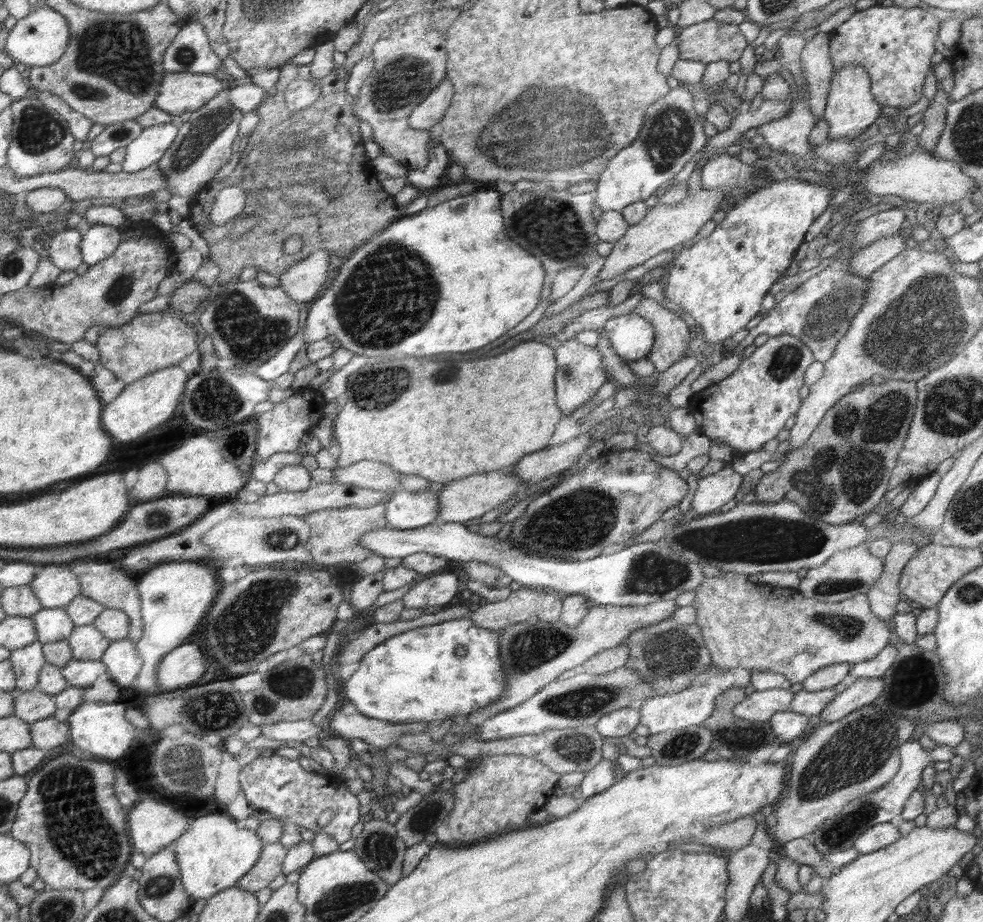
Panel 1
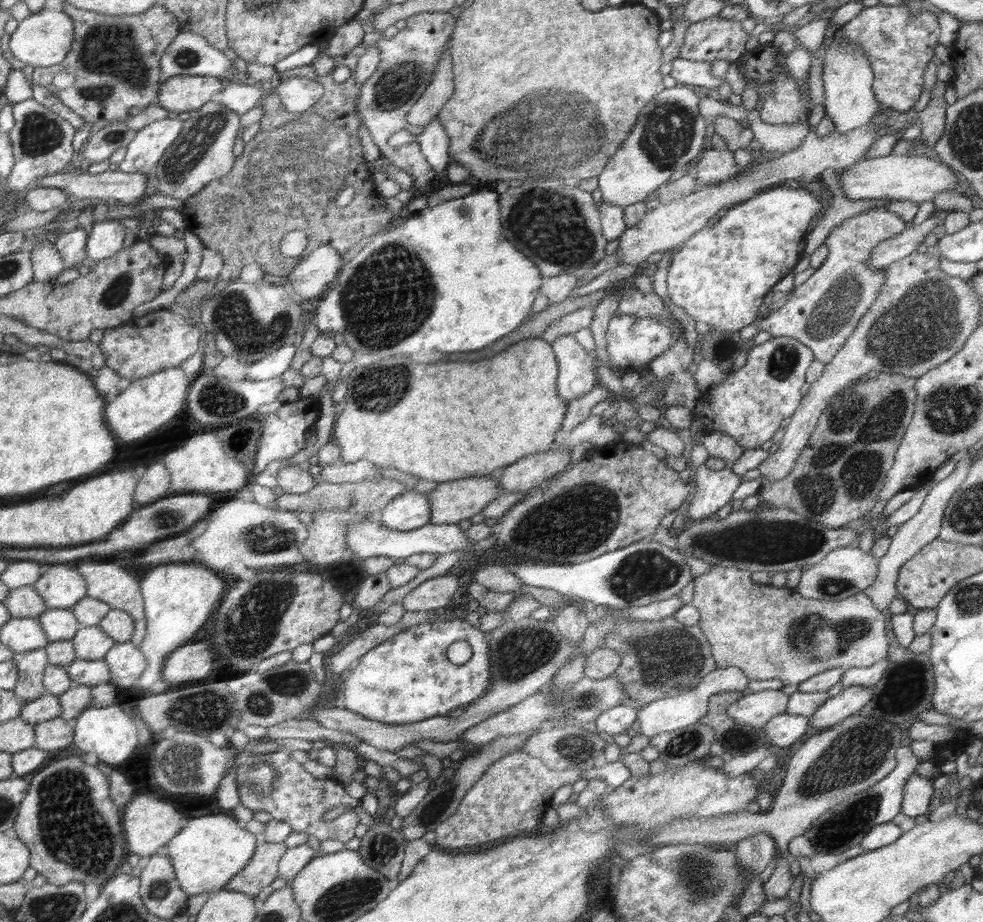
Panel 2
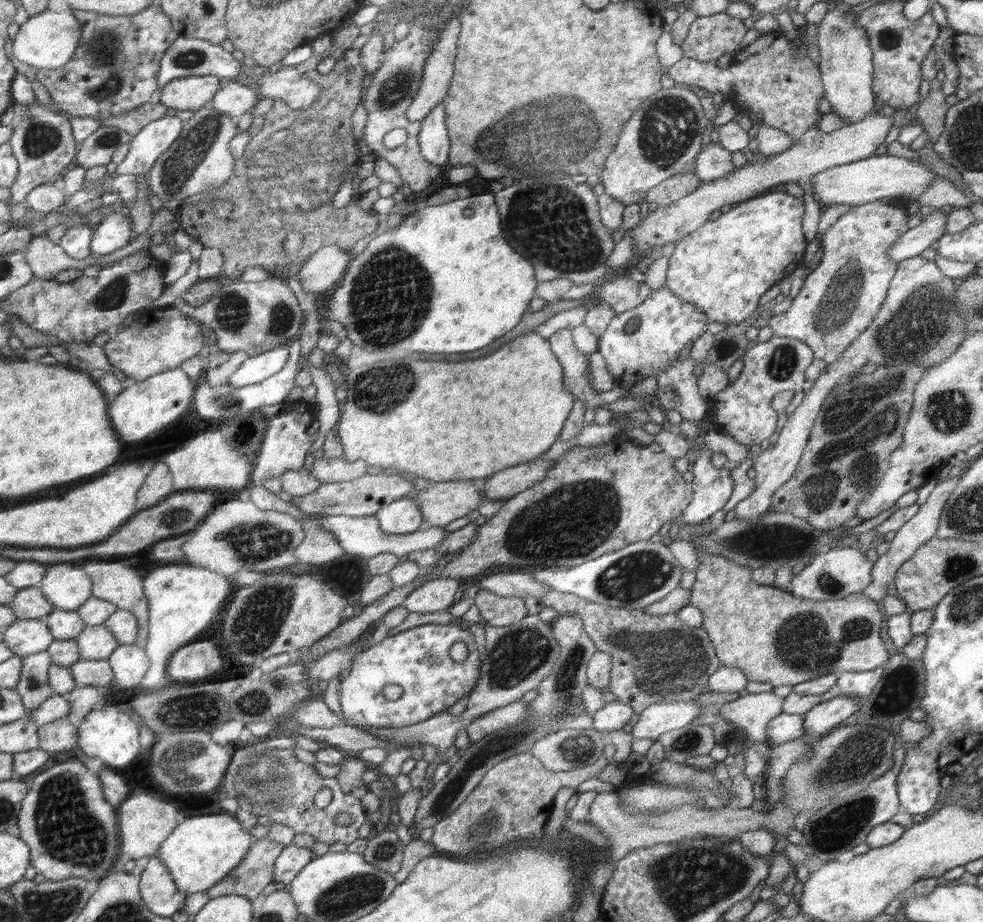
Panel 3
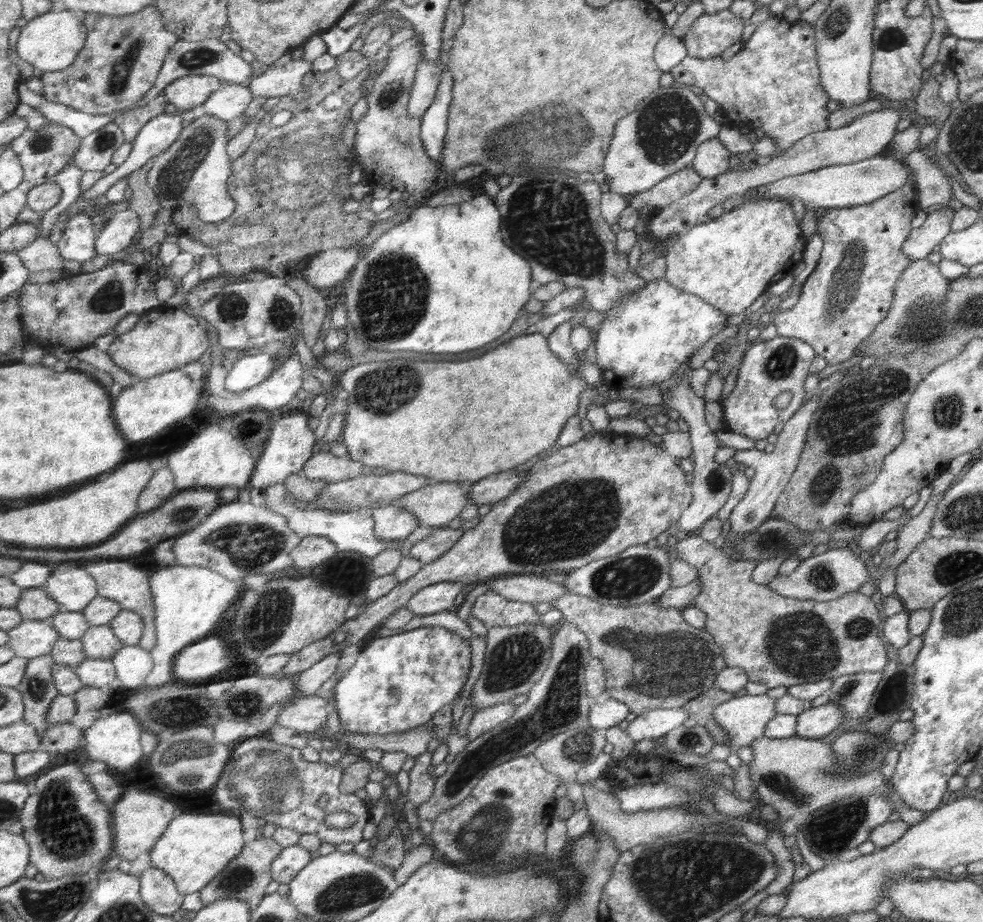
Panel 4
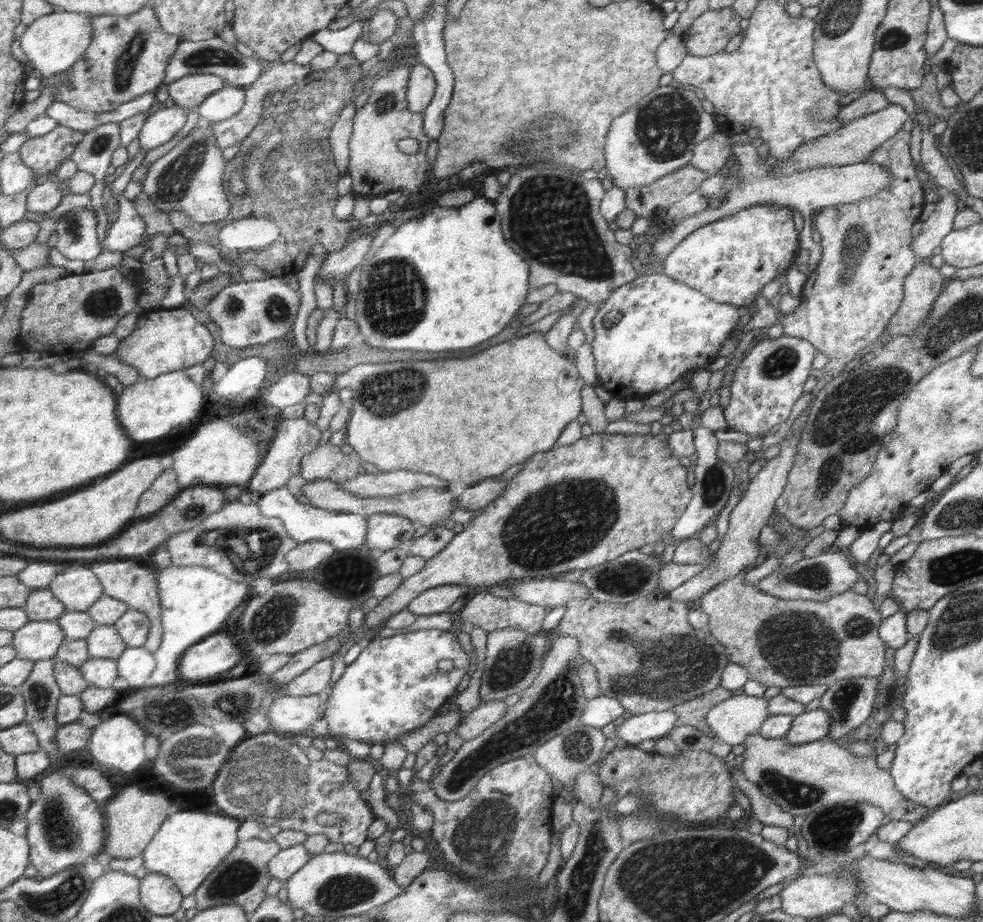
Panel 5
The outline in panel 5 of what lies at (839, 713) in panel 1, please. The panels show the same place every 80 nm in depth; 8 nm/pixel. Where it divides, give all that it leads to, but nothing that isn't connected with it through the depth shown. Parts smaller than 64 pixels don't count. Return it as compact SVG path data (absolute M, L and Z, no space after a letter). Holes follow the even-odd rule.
M818 707L816 710L804 711L802 714L793 717L792 724L784 739L793 745L822 740L827 736L830 728L829 712Z

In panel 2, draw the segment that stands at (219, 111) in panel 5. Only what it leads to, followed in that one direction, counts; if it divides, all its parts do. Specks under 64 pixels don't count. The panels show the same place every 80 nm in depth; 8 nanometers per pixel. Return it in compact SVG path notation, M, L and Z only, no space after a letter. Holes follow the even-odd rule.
M233 80L219 92L216 99L220 104L241 115L258 105L265 94L266 90L260 84L250 85L244 81L237 83Z

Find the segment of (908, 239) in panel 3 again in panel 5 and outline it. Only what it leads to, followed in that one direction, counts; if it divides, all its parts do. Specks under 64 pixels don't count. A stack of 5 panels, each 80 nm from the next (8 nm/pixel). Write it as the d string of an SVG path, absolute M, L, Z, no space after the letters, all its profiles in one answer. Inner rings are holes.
M941 192L936 208L923 222L920 234L910 243L911 251L918 260L931 257L932 250L953 231L953 222L960 207L959 196L955 192Z

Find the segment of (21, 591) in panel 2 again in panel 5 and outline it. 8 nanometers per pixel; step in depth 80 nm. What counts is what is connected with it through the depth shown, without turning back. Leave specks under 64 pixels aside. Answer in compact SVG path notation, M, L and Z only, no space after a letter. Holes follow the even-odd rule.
M48 588L33 589L28 595L23 609L30 621L57 620L67 612L63 602L60 602Z

